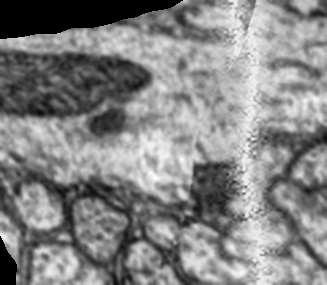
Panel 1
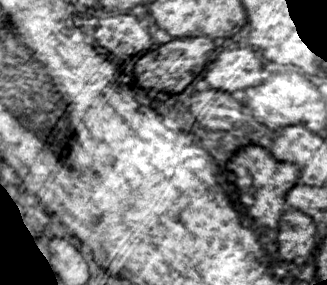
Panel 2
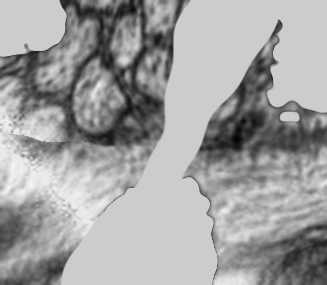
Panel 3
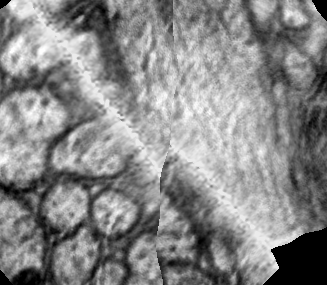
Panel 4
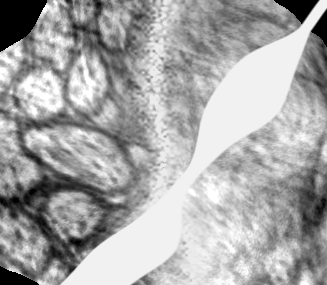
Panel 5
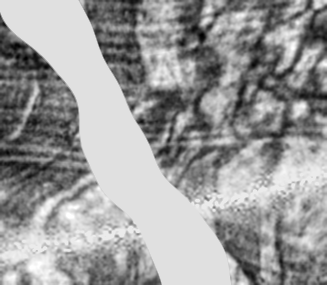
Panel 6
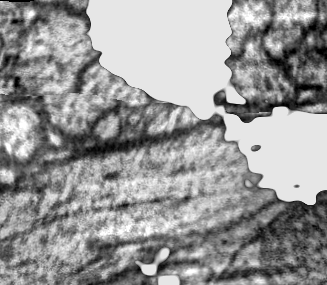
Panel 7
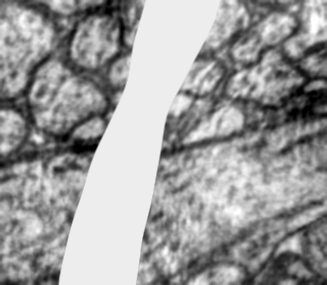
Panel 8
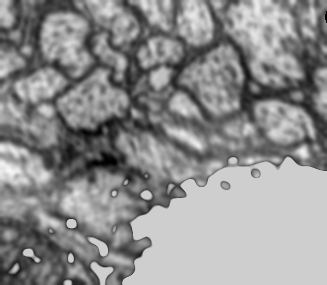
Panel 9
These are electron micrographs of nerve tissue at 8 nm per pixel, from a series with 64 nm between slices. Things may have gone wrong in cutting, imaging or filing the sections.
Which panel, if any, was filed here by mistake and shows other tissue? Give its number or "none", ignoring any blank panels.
6

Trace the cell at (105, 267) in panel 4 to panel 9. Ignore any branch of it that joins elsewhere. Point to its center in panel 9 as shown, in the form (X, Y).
(126, 26)

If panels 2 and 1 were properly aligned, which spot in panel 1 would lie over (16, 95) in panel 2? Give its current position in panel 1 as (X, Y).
(33, 74)

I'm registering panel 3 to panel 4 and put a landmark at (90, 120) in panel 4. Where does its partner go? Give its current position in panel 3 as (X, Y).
(72, 101)

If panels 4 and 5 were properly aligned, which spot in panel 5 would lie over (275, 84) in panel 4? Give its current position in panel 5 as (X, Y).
(316, 187)

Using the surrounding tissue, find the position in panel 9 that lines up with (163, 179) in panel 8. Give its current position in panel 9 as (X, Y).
(182, 169)

